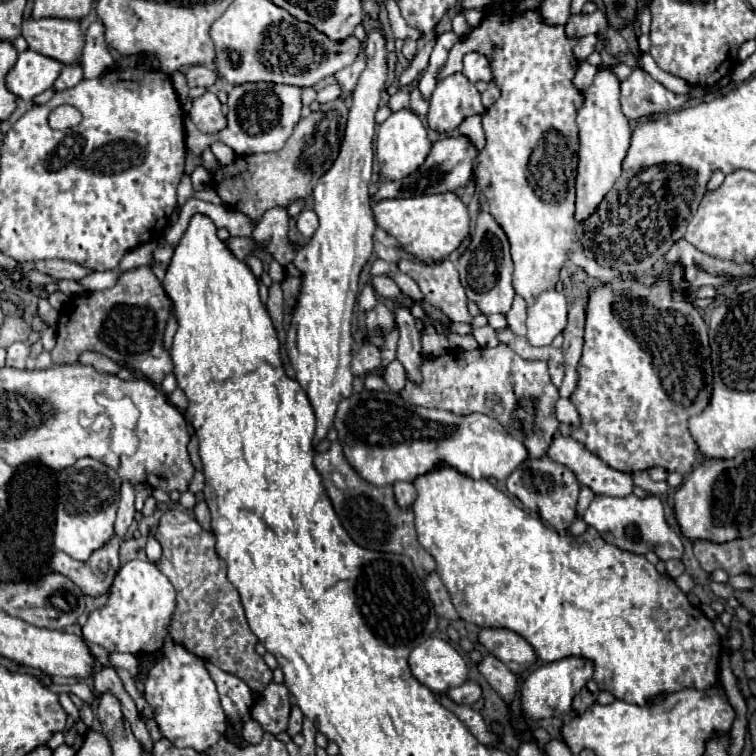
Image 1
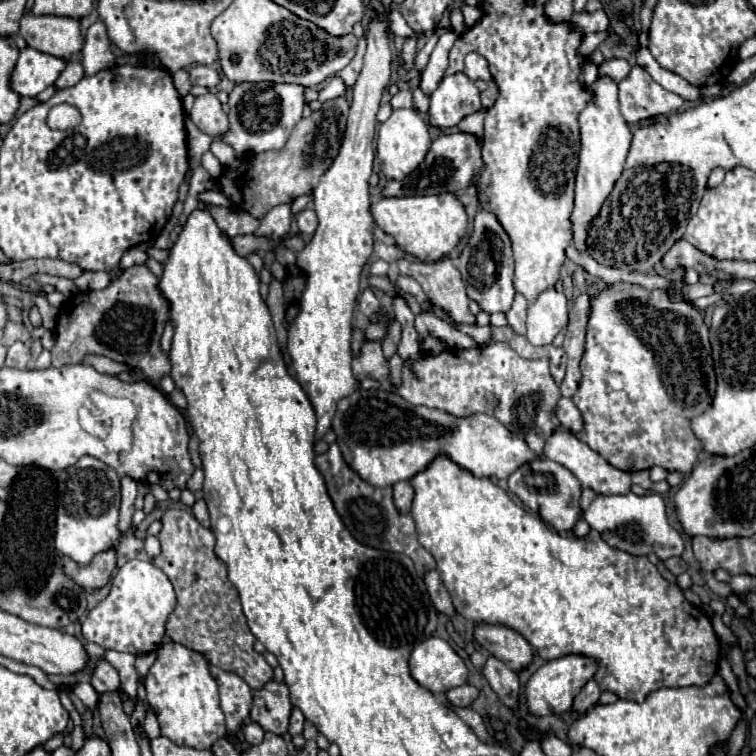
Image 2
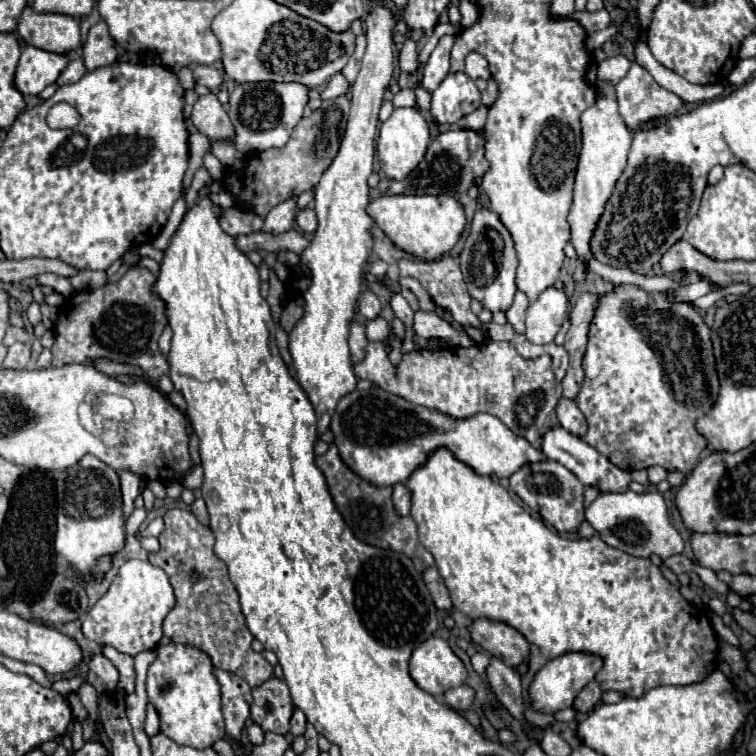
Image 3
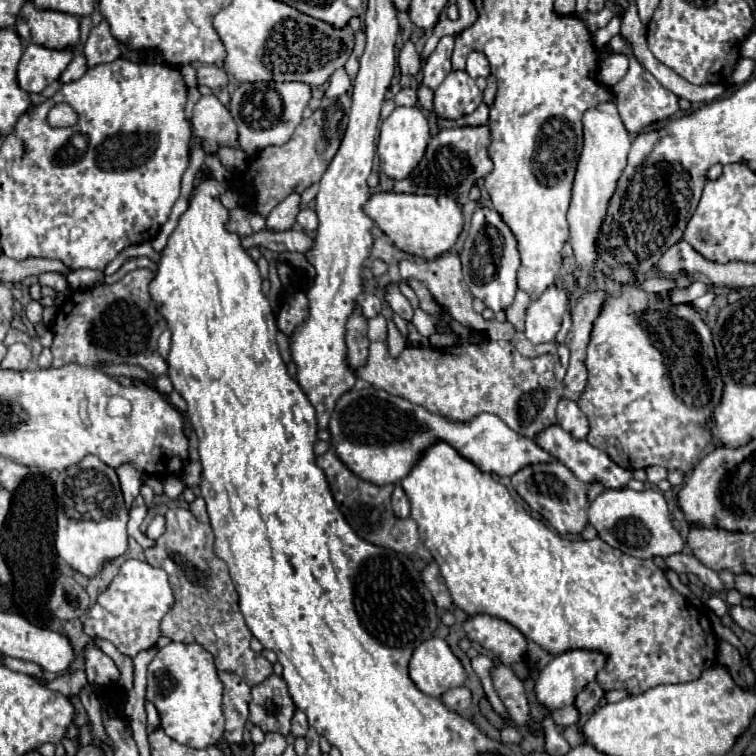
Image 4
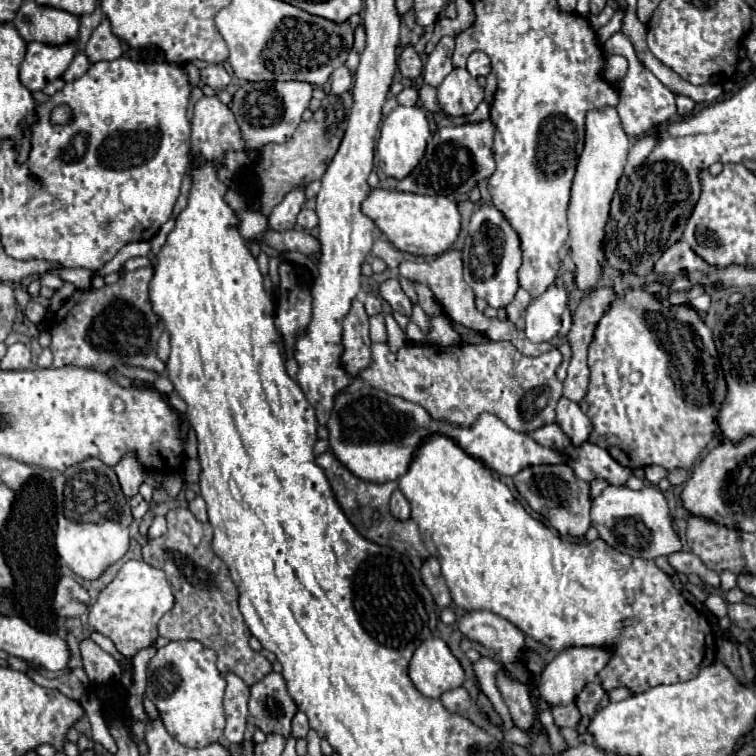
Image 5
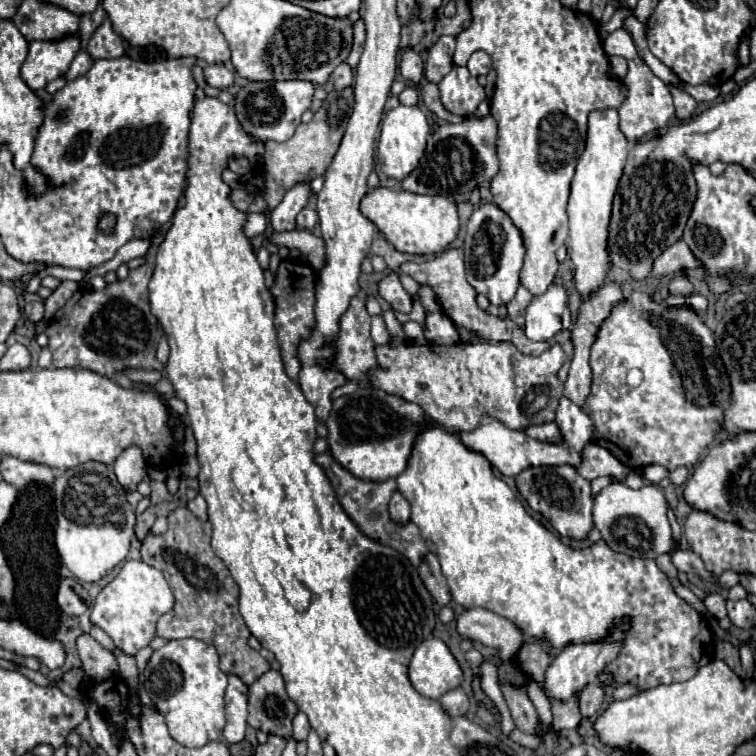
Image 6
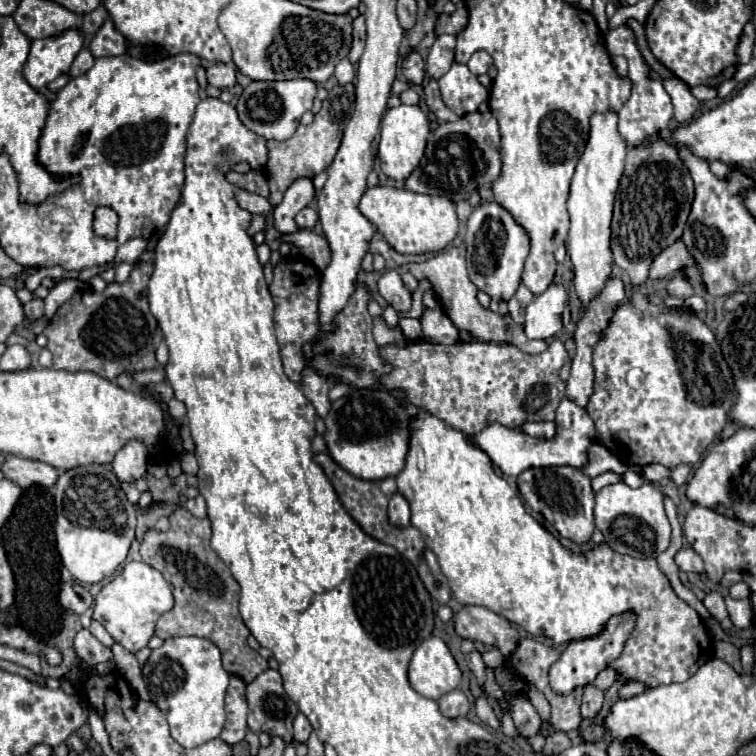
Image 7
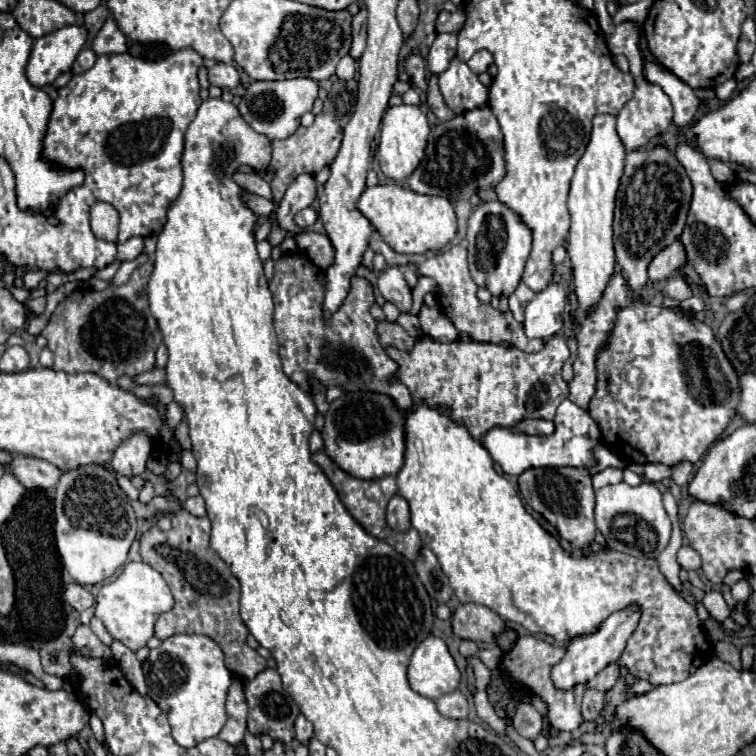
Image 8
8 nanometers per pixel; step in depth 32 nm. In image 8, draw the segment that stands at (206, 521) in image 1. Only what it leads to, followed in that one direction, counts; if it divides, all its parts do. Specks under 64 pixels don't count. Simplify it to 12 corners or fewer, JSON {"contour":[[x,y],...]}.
{"contour":[[202,496],[188,498],[184,510],[194,516],[206,516]]}

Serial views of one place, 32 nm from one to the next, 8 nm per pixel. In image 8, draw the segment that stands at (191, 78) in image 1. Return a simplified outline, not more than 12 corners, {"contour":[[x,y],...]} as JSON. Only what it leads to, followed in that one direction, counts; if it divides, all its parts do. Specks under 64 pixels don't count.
{"contour":[[216,64],[208,70],[208,80],[218,88],[240,84],[238,68]]}

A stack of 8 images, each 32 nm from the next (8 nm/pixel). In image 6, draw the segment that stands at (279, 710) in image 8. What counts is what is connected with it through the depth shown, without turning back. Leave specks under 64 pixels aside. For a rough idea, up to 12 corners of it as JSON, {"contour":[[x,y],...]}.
{"contour":[[280,672],[250,686],[248,724],[282,738],[292,736],[298,708]]}

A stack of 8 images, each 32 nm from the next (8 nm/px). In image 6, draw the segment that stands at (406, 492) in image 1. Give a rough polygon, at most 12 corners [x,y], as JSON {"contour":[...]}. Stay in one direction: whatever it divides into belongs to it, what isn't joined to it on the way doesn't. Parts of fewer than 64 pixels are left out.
{"contour":[[398,490],[390,500],[392,520],[410,520],[410,504]]}

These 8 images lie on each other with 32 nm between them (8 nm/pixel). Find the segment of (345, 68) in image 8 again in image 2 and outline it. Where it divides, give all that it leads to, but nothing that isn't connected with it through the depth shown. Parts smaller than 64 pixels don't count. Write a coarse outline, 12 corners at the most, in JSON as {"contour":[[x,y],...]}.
{"contour":[[338,76],[332,78],[324,90],[318,92],[320,102],[344,96],[344,82]]}

